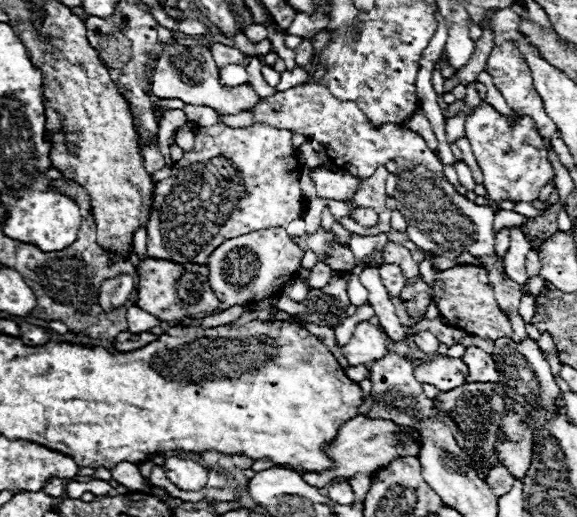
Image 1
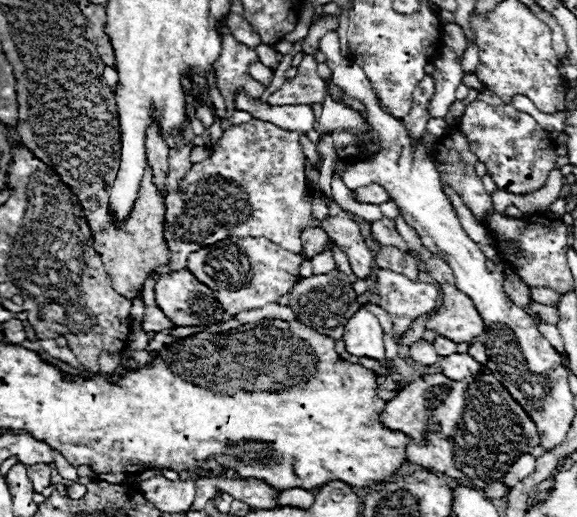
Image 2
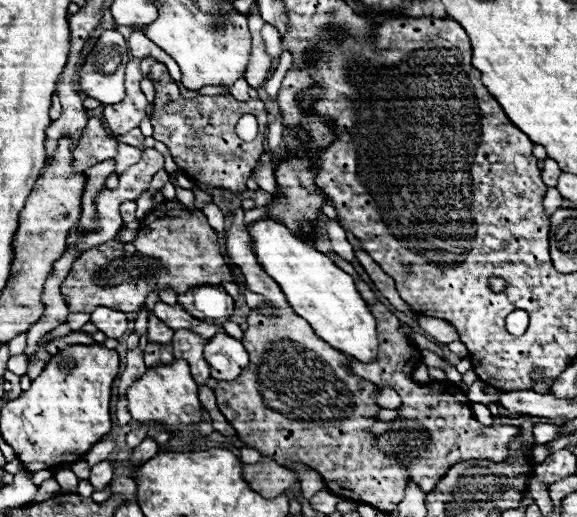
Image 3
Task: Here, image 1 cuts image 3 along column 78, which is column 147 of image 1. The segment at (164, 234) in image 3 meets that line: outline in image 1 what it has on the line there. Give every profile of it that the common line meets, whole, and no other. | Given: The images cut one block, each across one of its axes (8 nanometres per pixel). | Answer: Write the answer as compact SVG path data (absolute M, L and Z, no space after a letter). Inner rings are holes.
M144 258L138 262L138 276L140 276L138 298L134 304L160 320L180 322L188 316L196 316L202 312L214 312L220 306L218 298L214 296L212 288L208 286L208 268L206 266L176 264L168 260Z

